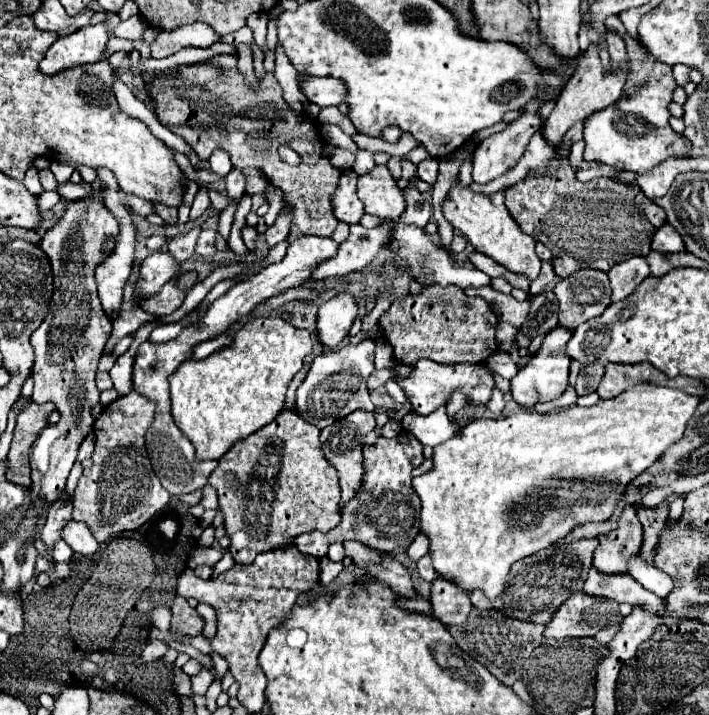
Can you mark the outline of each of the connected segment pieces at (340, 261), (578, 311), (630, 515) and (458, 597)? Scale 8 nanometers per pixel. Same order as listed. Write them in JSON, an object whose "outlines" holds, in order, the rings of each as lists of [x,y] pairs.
{"outlines":[[[[359,223],[351,225],[349,236],[339,245],[337,253],[331,259],[319,263],[307,281],[325,281],[329,277],[361,271],[385,247],[385,239],[389,239],[389,223],[381,223],[375,229],[365,229]]],[[[597,269],[575,271],[555,285],[555,295],[559,301],[559,325],[575,329],[599,317],[611,305],[609,277]]],[[[625,507],[619,517],[619,527],[607,535],[599,537],[599,547],[595,549],[593,565],[603,575],[627,573],[627,563],[633,555],[639,555],[643,543],[641,523],[633,507]]],[[[441,577],[431,583],[431,605],[433,615],[445,625],[463,625],[471,611],[469,595]]]]}

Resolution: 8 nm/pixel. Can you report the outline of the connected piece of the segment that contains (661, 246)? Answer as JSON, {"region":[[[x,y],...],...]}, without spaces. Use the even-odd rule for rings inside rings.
{"region":[[[665,223],[665,227],[661,227],[653,235],[651,249],[659,251],[659,253],[681,253],[681,251],[685,251],[685,245],[681,243],[681,237],[677,235],[677,231],[673,231],[673,227],[669,223]]]}

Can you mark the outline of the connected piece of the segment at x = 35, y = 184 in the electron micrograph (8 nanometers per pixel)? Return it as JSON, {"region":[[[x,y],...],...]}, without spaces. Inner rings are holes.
{"region":[[[31,167],[31,169],[27,171],[27,175],[25,175],[23,183],[25,183],[25,187],[27,187],[33,195],[41,195],[41,193],[45,191],[45,189],[41,187],[41,183],[39,183],[39,173],[37,173],[37,169],[35,169],[35,167]]]}

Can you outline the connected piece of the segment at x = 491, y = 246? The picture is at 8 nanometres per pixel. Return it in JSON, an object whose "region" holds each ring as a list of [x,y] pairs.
{"region":[[[455,179],[455,183],[451,185],[451,189],[447,191],[441,203],[443,217],[467,237],[469,245],[475,251],[495,259],[497,263],[507,267],[511,273],[519,273],[519,275],[525,275],[529,281],[535,281],[541,271],[541,259],[535,255],[535,239],[519,231],[503,199],[505,199],[503,191],[483,197],[483,193],[475,193],[469,187],[463,187],[459,179]]]}

